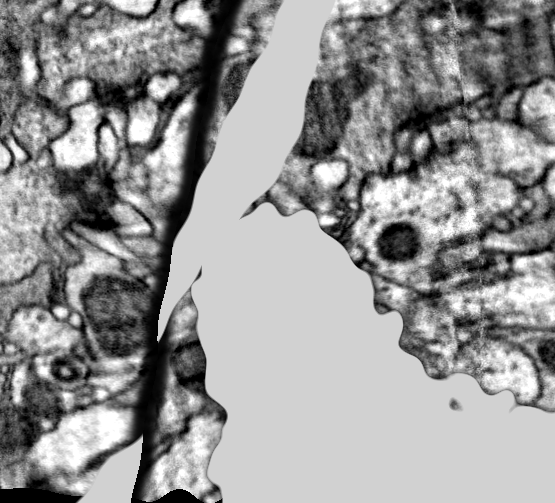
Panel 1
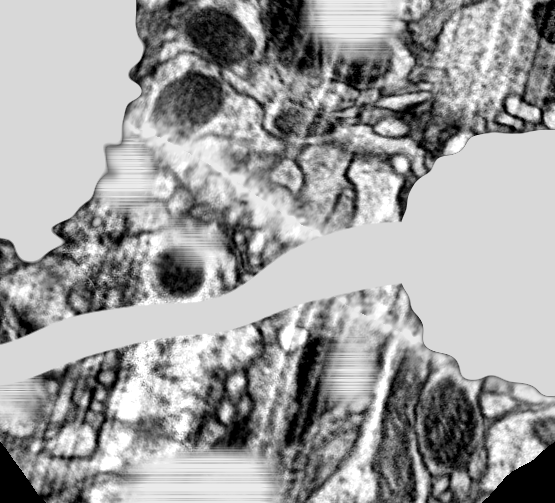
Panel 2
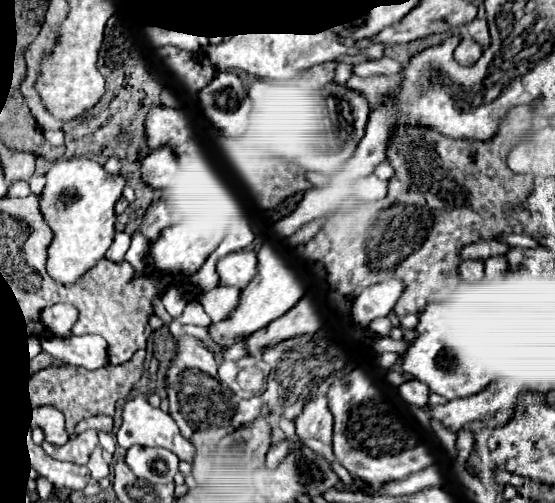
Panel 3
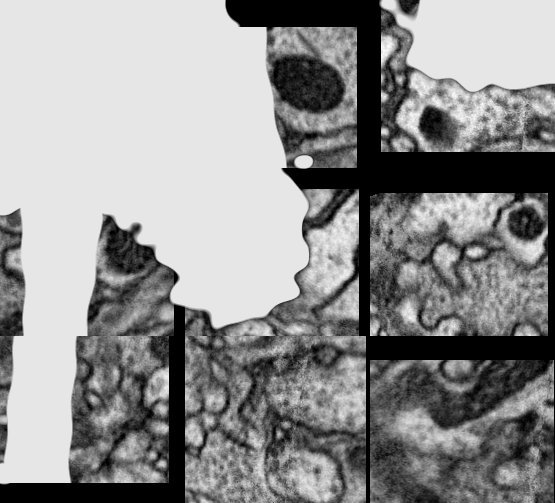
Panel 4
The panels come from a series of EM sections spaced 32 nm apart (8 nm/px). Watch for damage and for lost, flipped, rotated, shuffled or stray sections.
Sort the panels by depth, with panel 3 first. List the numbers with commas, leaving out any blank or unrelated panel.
3, 4, 1, 2

